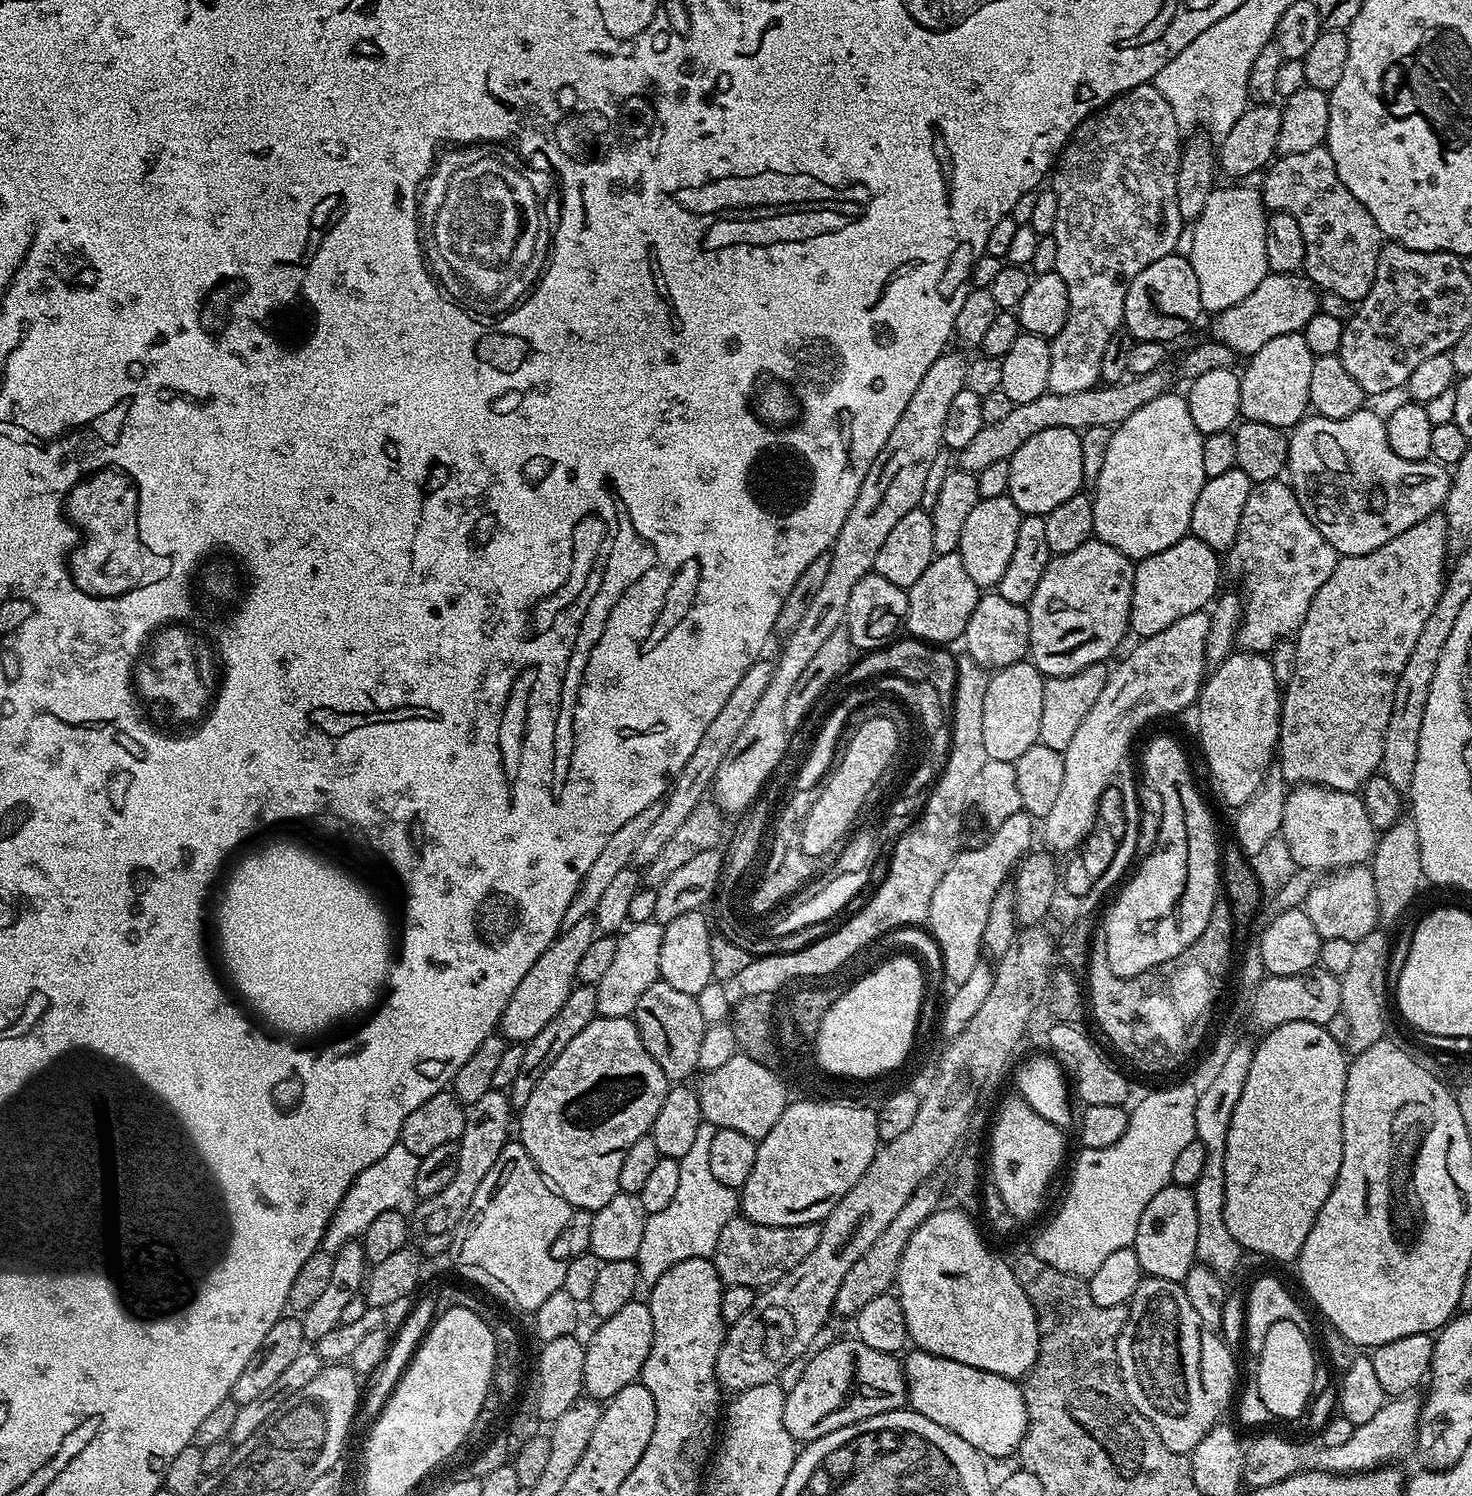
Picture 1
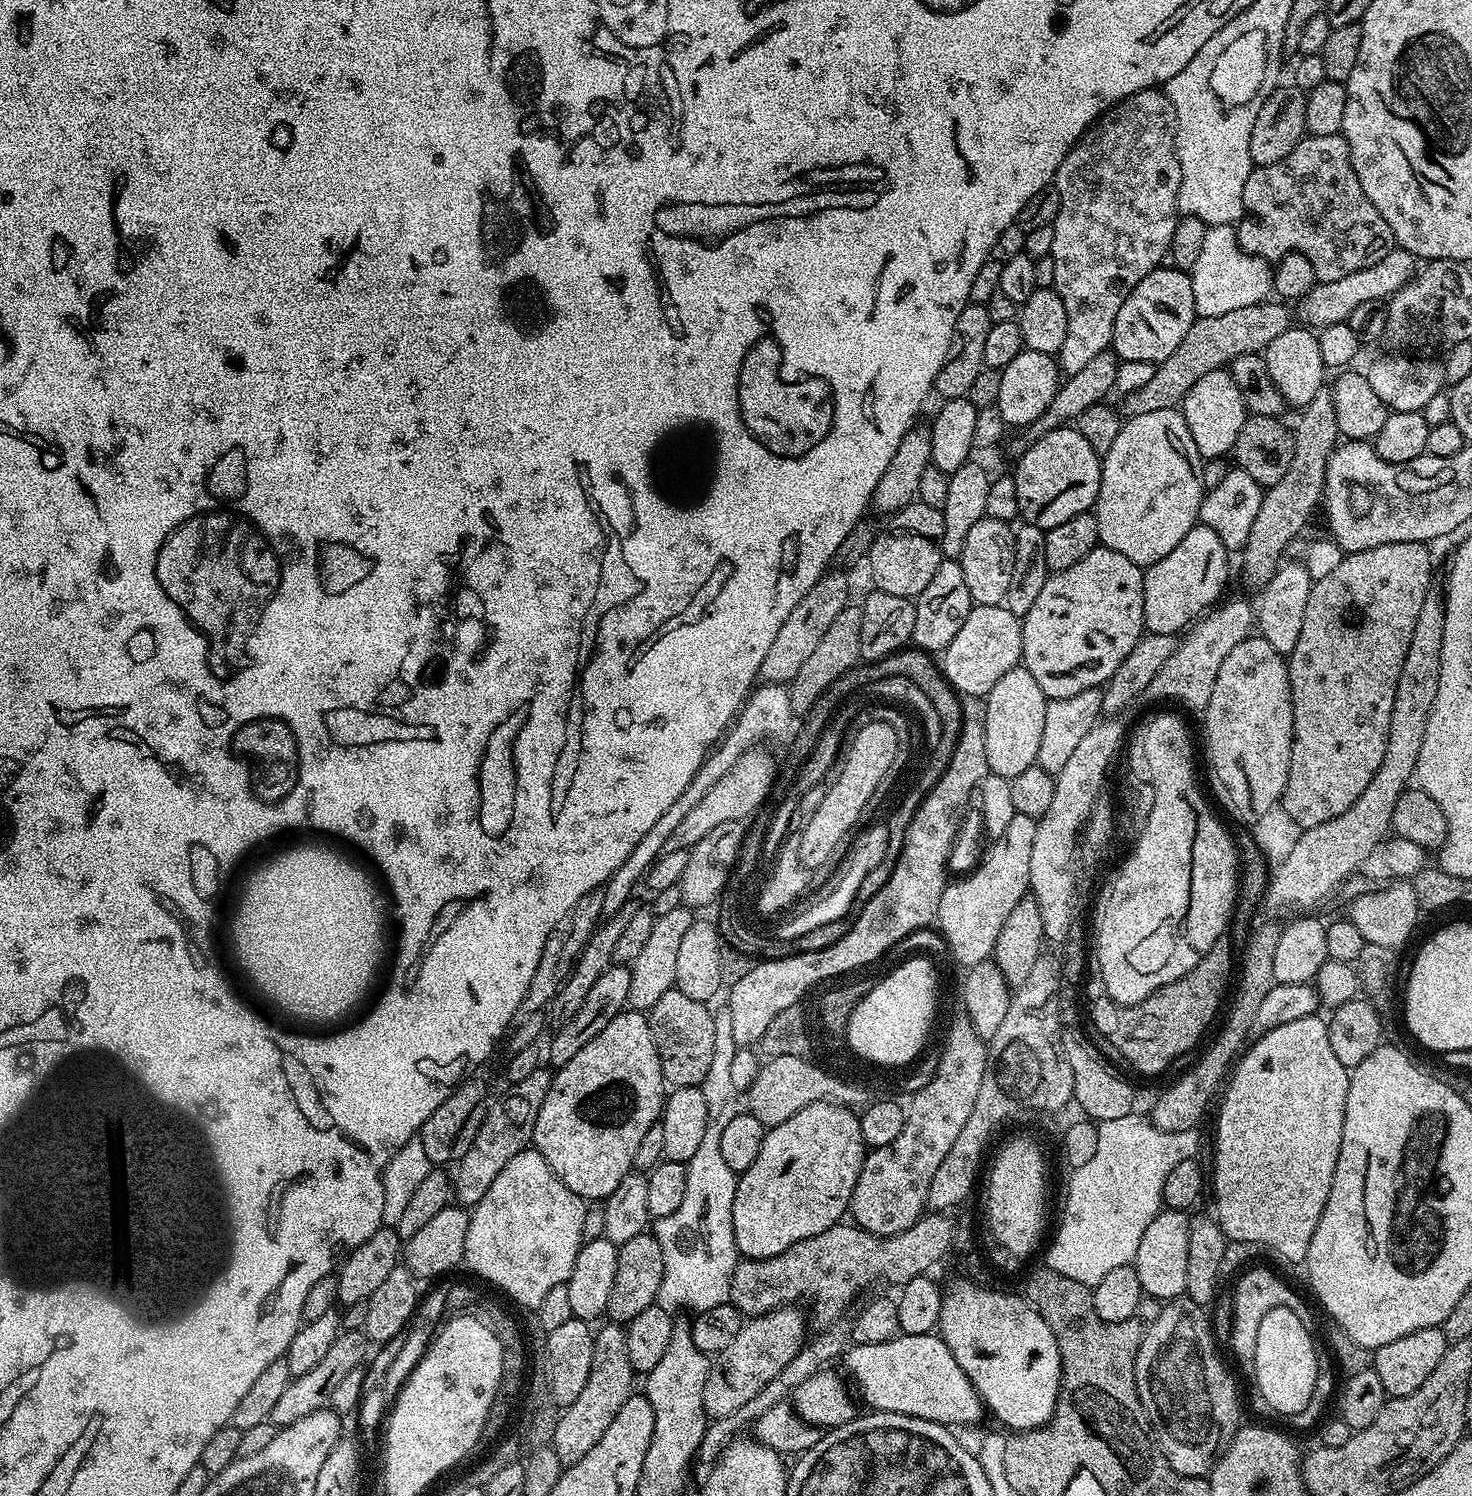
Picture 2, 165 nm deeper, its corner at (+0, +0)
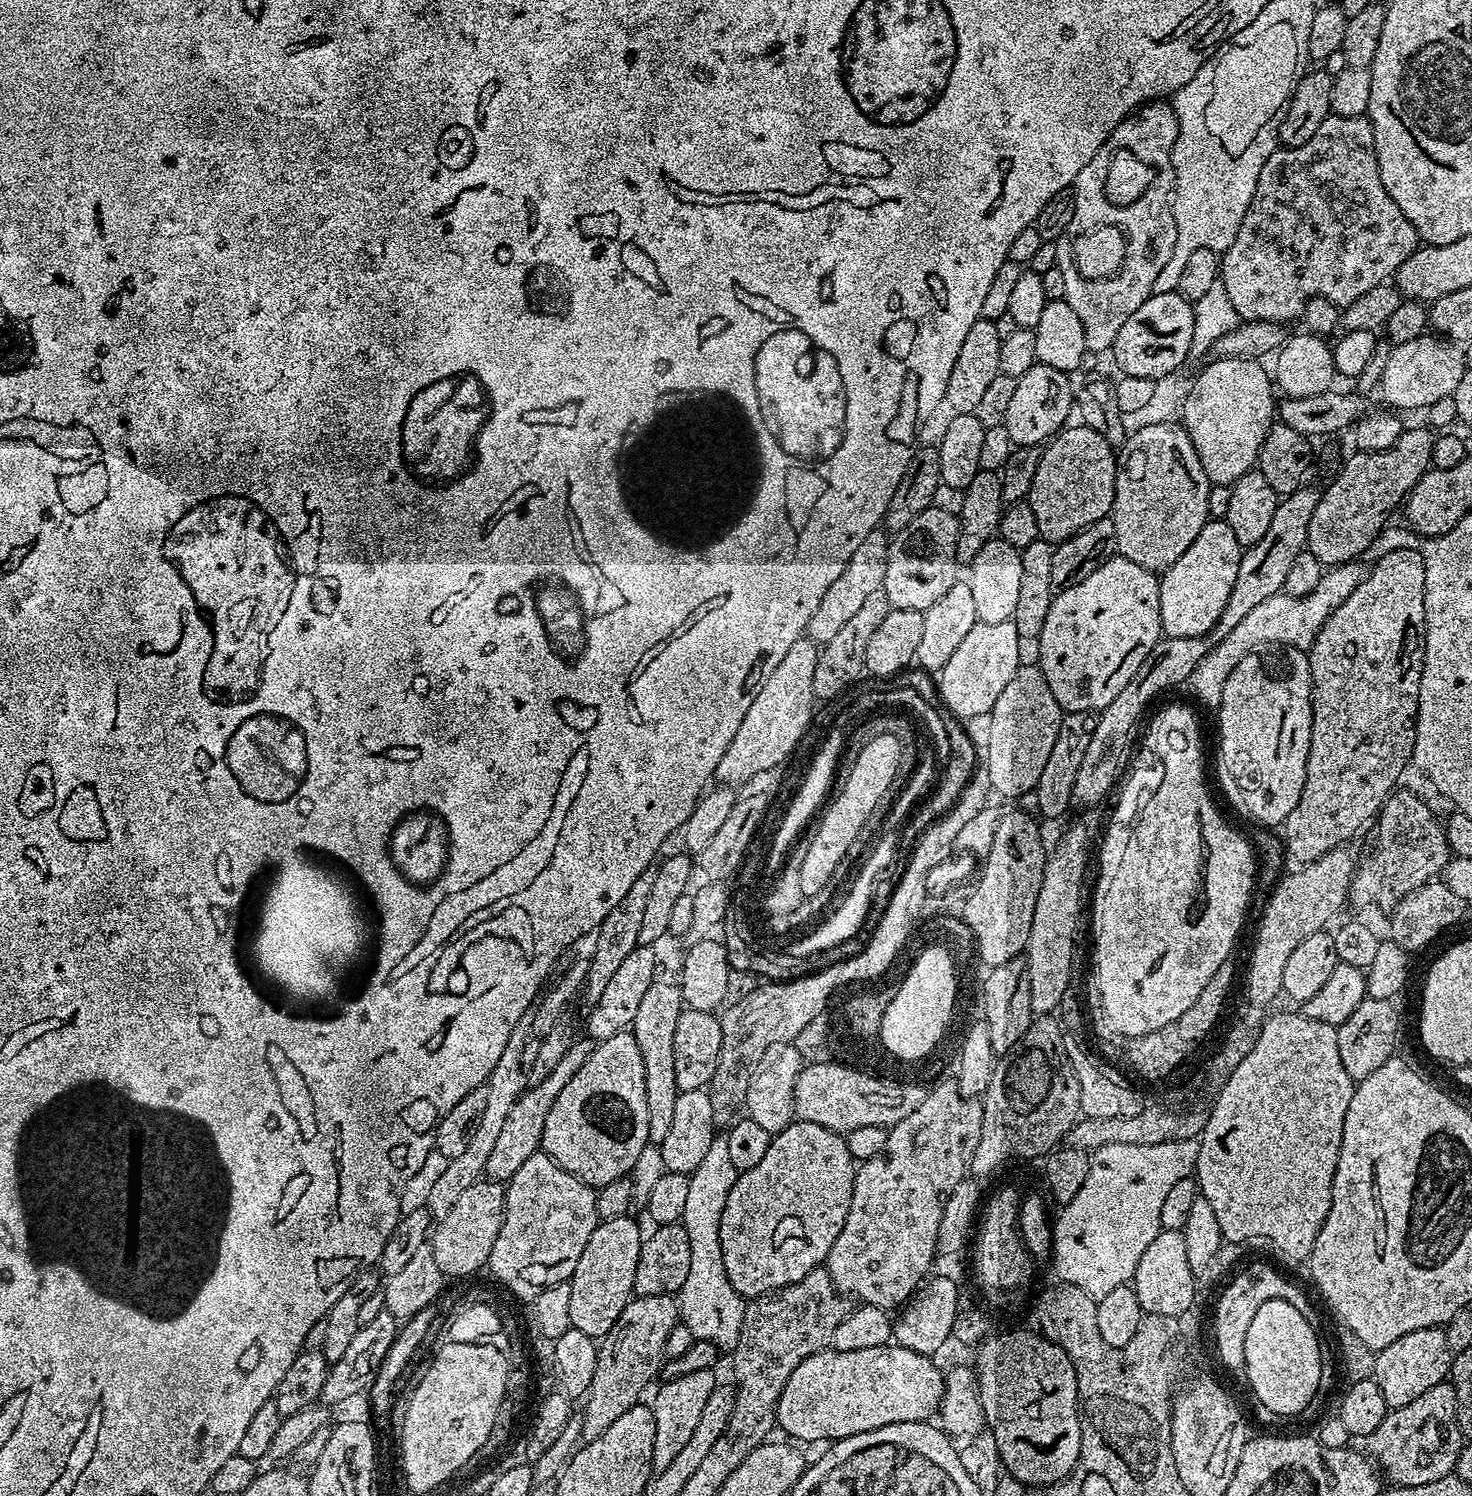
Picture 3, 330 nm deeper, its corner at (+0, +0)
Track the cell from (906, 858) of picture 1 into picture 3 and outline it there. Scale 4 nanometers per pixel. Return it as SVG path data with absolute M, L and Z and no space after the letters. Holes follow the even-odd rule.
M975 783L968 784L958 798L956 804L943 814L937 815L928 827L919 833L916 845L912 848L912 857L900 876L900 881L892 888L892 897L878 918L878 926L874 934L870 934L870 942L854 958L846 958L846 962L838 962L834 966L826 966L826 970L812 972L797 980L764 982L752 994L736 1003L729 1003L720 1016L722 1026L722 1050L718 1054L718 1066L714 1070L714 1078L709 1082L706 1091L710 1094L710 1106L714 1106L714 1118L717 1125L728 1126L737 1119L738 1113L744 1108L746 1090L750 1086L753 1070L765 1059L774 1046L789 1043L793 1032L803 1028L824 1004L825 995L845 980L863 976L883 977L883 972L900 956L900 951L908 944L918 928L916 907L920 898L925 895L924 883L926 876L947 858L953 855L956 839L962 826L978 814L989 803L990 792L987 787L976 789ZM728 1008L728 1009L727 1009ZM725 1011L725 1012L724 1012Z

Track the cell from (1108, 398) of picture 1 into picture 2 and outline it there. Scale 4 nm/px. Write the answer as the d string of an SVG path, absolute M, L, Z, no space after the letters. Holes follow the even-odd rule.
M1265 302L1254 306L1242 306L1242 310L1230 310L1227 314L1202 316L1186 330L1186 338L1178 342L1174 354L1159 365L1150 378L1150 383L1136 390L1134 394L1123 397L1125 413L1128 416L1151 414L1153 410L1166 410L1183 405L1186 394L1190 394L1190 386L1198 382L1198 378L1211 372L1227 369L1232 360L1244 354L1260 354L1278 338L1286 329L1293 327L1294 316L1288 313L1289 305L1284 302Z

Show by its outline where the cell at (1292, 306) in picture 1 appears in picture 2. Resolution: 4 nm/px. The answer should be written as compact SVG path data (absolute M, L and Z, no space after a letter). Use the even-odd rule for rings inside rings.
M1394 247L1382 262L1370 266L1366 270L1358 270L1354 274L1346 274L1346 278L1337 280L1325 280L1318 282L1304 295L1303 300L1299 301L1300 316L1305 325L1319 330L1328 324L1343 324L1354 313L1358 306L1365 305L1366 302L1376 300L1379 302L1387 301L1406 282L1410 282L1418 271L1418 261L1406 250Z

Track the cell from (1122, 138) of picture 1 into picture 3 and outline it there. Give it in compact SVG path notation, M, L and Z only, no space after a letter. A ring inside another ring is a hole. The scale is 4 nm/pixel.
M1144 102L1131 112L1102 142L1102 146L1078 170L1078 178L1072 183L1070 195L1074 202L1074 218L1071 231L1079 234L1098 227L1116 227L1125 240L1125 258L1119 271L1105 280L1088 280L1075 268L1071 243L1064 242L1056 249L1056 267L1062 270L1062 278L1066 282L1064 300L1078 314L1082 322L1082 334L1086 334L1088 352L1107 353L1112 343L1118 338L1118 330L1126 323L1126 318L1146 302L1146 298L1154 292L1154 281L1166 262L1170 262L1170 254L1174 254L1176 245L1176 223L1172 213L1172 193L1176 175L1172 169L1172 147L1178 138L1178 118L1176 109L1168 102Z

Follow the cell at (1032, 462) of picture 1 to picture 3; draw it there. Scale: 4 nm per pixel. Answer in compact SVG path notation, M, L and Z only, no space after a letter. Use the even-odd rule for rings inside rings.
M1065 427L1047 441L1026 497L1038 521L1040 539L1049 542L1068 540L1086 526L1105 519L1114 502L1117 453L1097 431L1072 427Z

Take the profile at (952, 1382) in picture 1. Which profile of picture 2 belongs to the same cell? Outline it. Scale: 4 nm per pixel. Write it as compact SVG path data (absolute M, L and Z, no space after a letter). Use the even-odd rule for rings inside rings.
M932 1332L901 1334L890 1342L858 1344L845 1351L842 1357L843 1364L845 1368L843 1371L856 1379L865 1402L869 1404L867 1407L877 1412L897 1412L903 1416L922 1418L945 1426L976 1424L980 1420L980 1415L985 1415L984 1401L974 1390L970 1378L962 1374L962 1366L954 1362L954 1354L950 1354L946 1342L939 1334Z

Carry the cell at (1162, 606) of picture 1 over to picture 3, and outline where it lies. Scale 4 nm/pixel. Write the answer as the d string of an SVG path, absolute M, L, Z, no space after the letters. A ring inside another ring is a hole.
M1209 519L1198 538L1190 542L1186 554L1178 558L1160 576L1160 630L1165 637L1194 638L1207 635L1226 610L1242 549L1228 521Z

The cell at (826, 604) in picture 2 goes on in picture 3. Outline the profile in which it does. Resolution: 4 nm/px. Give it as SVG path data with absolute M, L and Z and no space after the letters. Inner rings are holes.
M877 530L863 540L862 546L858 546L858 550L854 550L854 554L850 554L846 570L842 570L842 574L838 574L838 578L834 578L834 582L830 582L826 594L822 594L822 602L818 602L814 614L810 614L807 639L816 641L820 646L830 642L830 638L834 638L834 634L838 634L838 630L842 630L843 624L862 607L865 598L873 590L883 588L889 543L889 537L883 531Z

